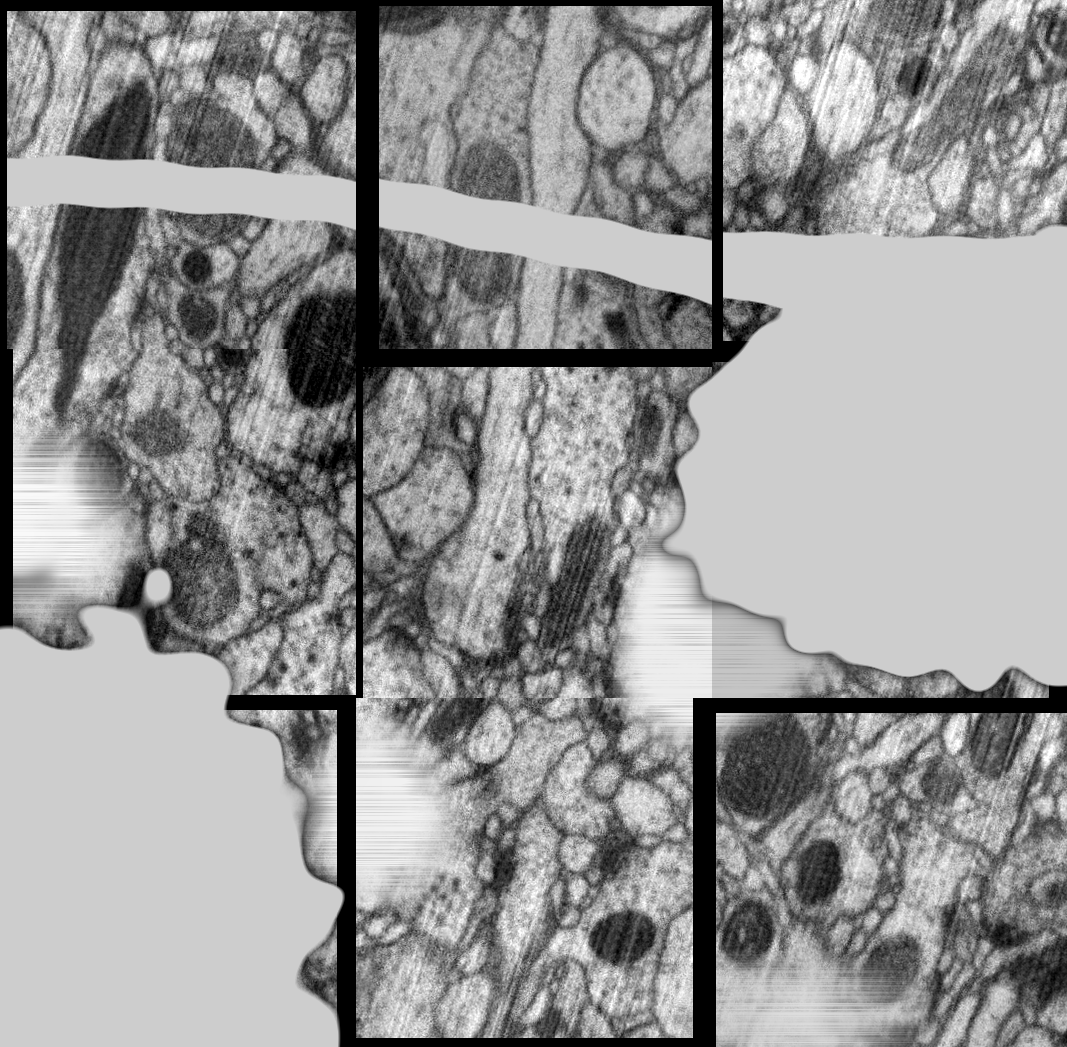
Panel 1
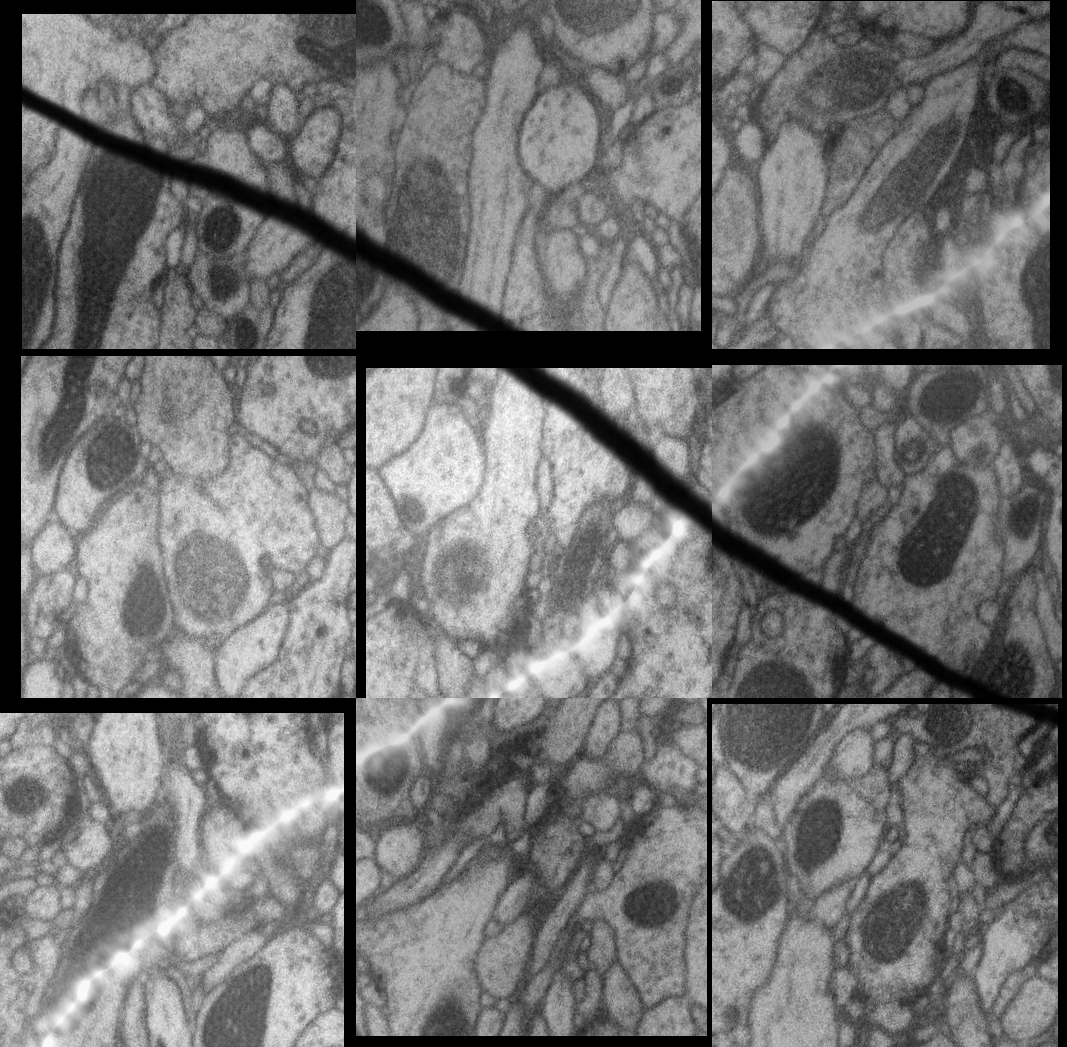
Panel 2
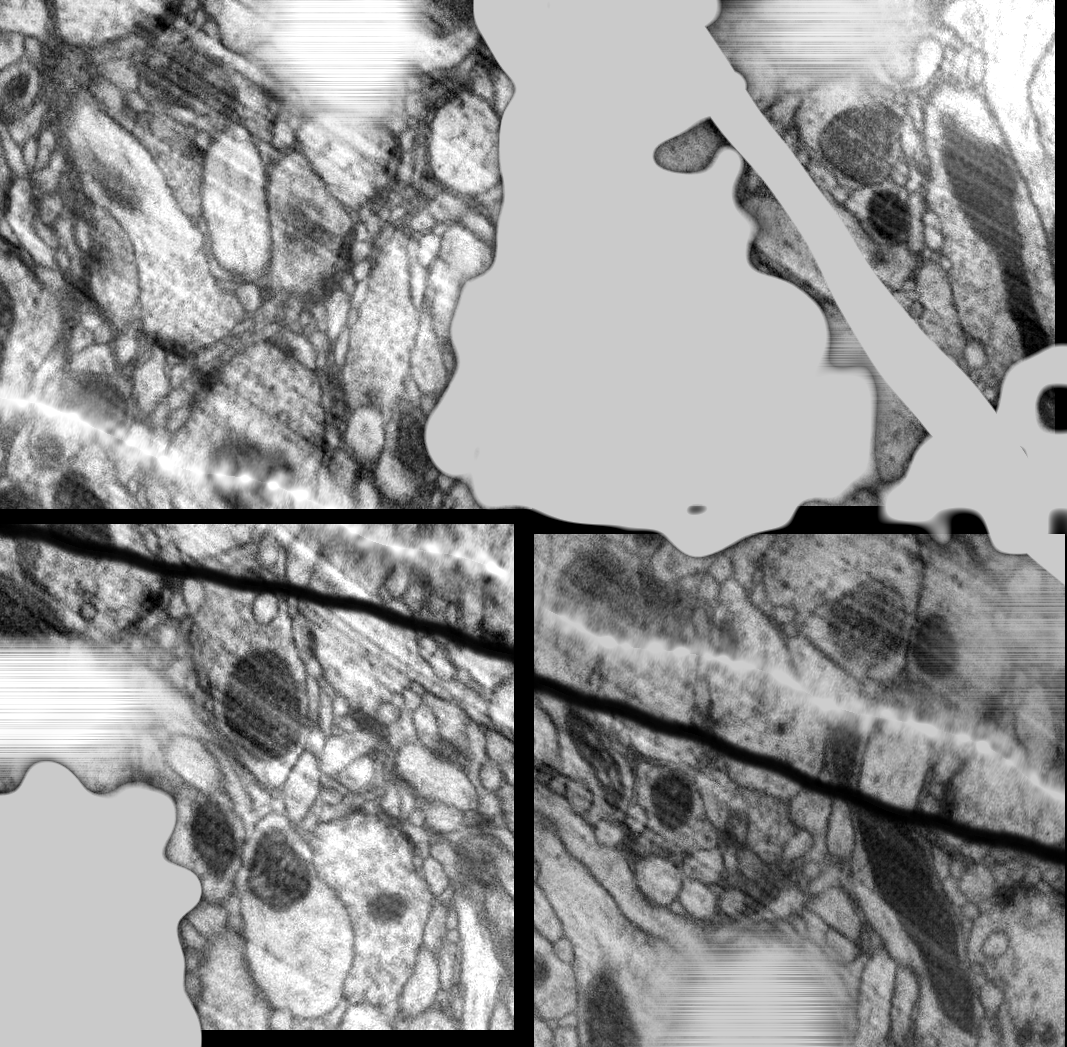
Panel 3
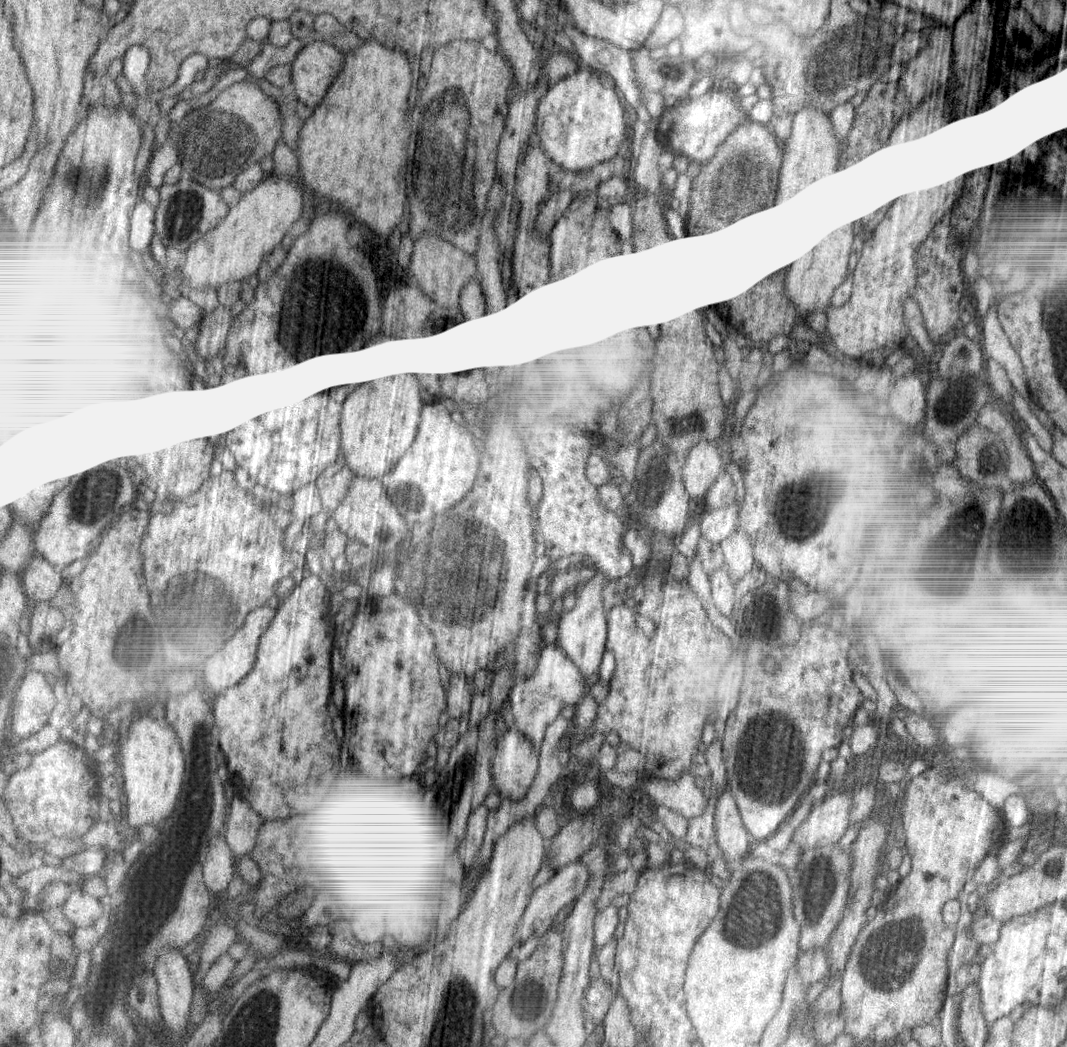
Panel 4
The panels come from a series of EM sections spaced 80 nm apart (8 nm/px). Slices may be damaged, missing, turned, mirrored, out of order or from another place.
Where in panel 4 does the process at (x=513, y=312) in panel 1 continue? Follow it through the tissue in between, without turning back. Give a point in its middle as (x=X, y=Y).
(x=474, y=304)

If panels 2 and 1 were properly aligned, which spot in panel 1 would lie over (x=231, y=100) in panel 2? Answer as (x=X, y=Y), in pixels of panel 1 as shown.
(x=239, y=50)

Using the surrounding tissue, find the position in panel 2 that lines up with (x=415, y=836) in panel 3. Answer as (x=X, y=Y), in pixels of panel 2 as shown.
(x=621, y=835)

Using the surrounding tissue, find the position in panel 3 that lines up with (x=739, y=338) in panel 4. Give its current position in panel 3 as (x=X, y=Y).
(x=328, y=314)

